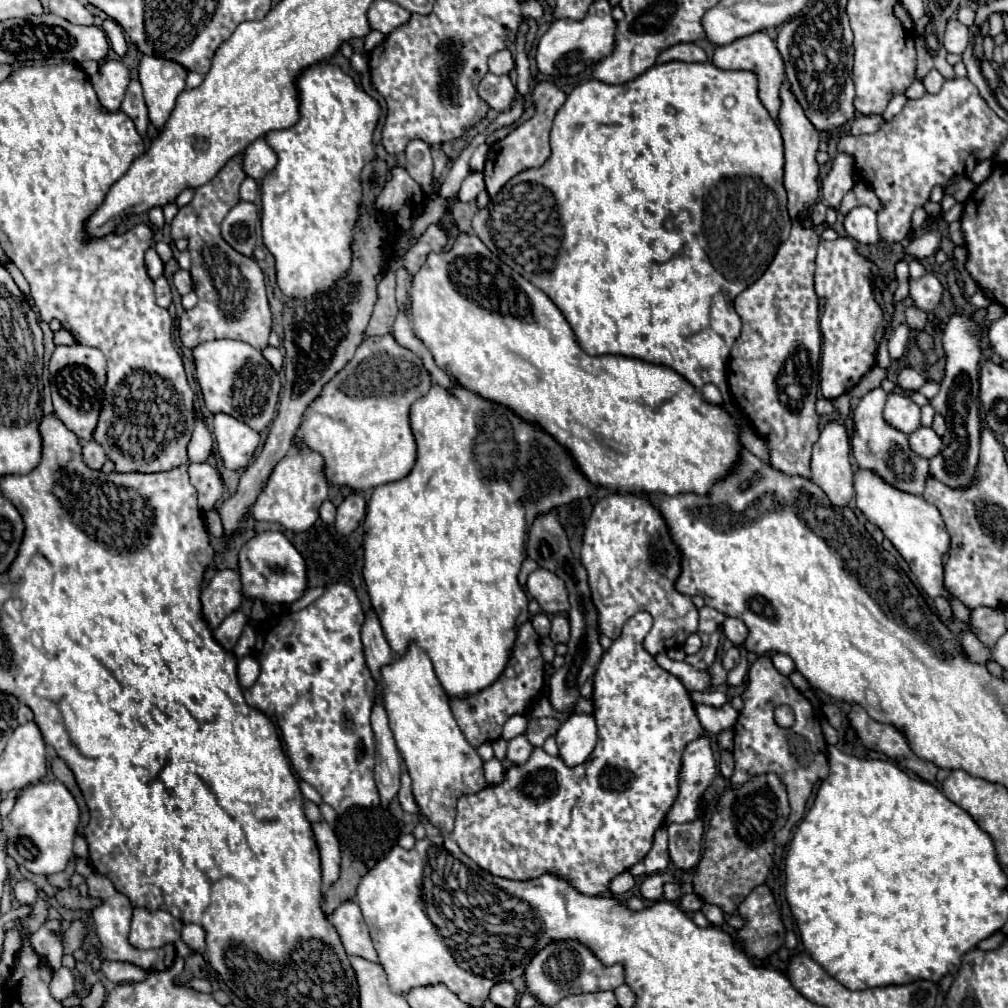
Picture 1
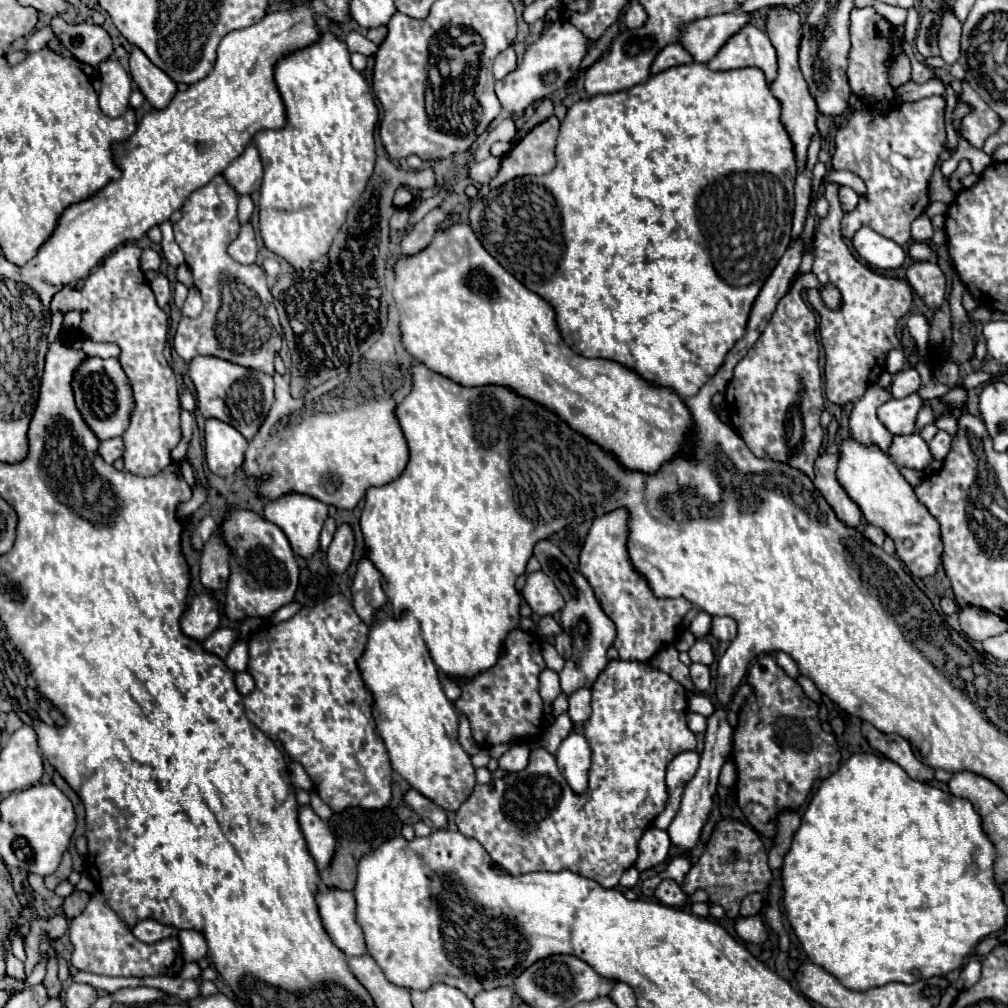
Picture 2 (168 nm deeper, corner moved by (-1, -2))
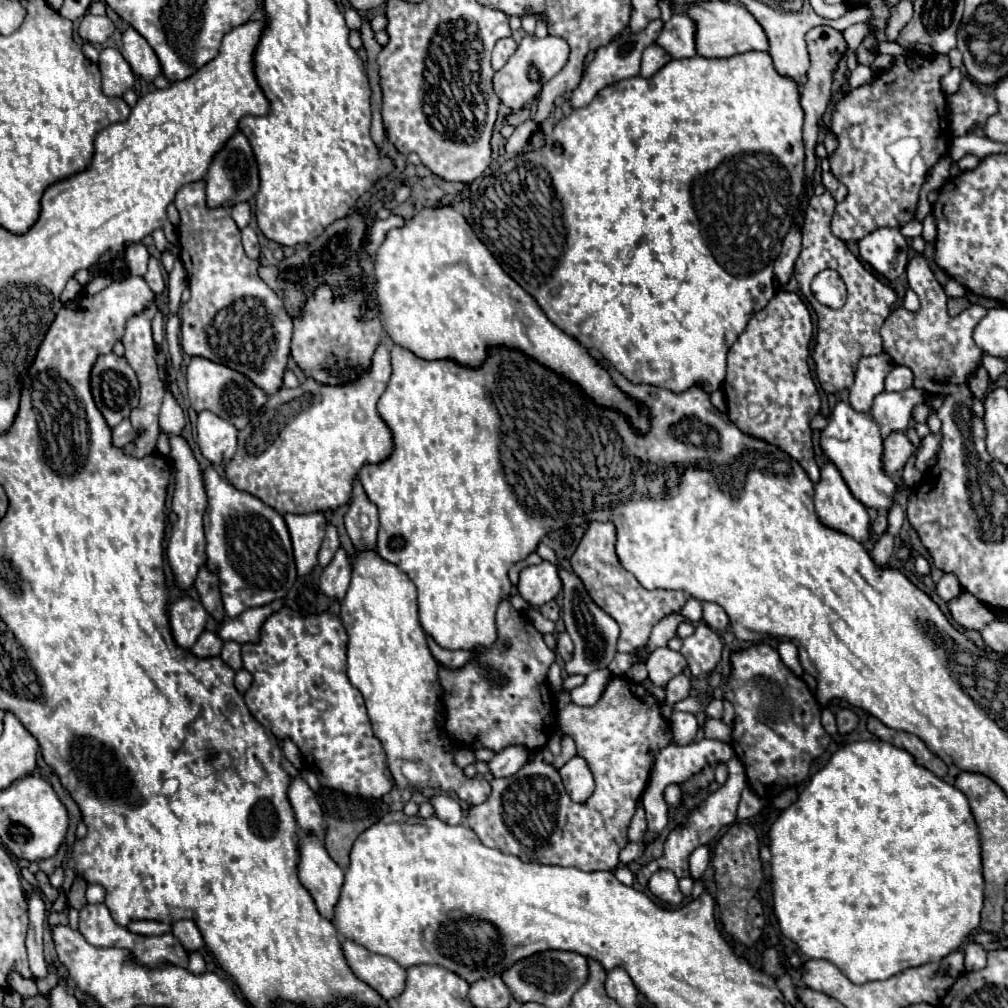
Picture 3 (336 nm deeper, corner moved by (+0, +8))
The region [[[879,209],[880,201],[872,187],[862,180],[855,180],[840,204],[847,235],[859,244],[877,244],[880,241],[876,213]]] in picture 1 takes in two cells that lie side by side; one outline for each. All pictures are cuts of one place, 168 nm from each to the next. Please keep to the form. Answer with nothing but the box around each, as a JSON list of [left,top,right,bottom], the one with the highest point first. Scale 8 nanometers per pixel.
[[840,180,880,215],[844,206,880,246]]

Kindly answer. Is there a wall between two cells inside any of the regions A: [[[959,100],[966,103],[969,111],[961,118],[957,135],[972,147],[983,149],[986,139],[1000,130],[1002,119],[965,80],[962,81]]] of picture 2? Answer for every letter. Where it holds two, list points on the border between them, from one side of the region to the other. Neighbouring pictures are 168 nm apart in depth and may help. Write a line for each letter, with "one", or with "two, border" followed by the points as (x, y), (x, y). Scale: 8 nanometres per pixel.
A: one

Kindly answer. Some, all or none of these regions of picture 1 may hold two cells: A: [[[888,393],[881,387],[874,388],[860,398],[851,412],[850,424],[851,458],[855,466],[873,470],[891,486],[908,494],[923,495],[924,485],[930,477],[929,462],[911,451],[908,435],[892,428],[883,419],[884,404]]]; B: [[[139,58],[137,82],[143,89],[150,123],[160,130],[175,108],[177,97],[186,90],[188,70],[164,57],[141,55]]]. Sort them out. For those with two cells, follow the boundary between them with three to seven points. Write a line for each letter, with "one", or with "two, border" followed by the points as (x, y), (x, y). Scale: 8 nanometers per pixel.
A: one
B: one

